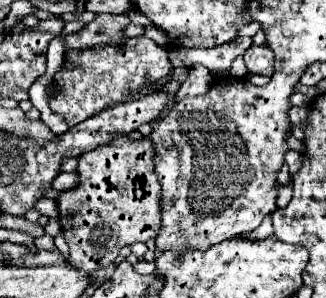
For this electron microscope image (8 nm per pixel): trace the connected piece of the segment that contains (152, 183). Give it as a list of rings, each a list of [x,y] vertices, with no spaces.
[[[116,135],[112,143],[100,145],[78,157],[80,185],[70,191],[64,191],[58,197],[58,213],[62,233],[70,247],[68,263],[72,267],[94,275],[112,265],[124,245],[132,245],[136,241],[148,243],[150,239],[156,239],[160,231],[160,181],[154,173],[154,155],[156,147],[152,147],[152,141],[148,137],[140,137],[134,141],[128,135]]]

